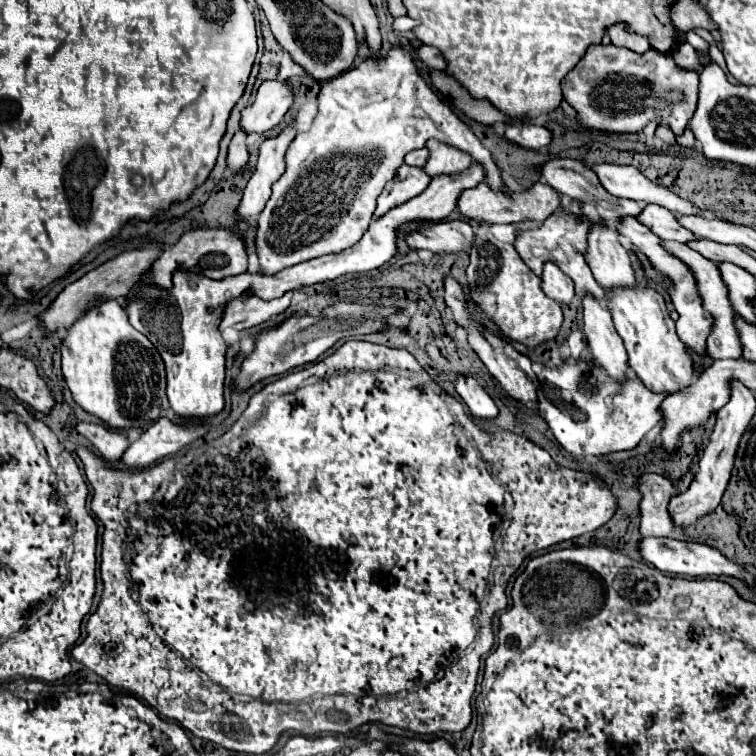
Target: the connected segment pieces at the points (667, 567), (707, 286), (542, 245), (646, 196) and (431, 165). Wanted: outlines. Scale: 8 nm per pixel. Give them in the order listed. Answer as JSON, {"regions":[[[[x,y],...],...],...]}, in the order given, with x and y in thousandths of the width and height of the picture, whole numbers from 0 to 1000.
{"regions":[[[[860,709],[860,712],[849,712],[844,720],[847,735],[868,749],[870,754],[881,757],[881,759],[907,759],[907,762],[937,762],[937,759],[947,759],[947,762],[974,762],[974,765],[984,765],[992,775],[997,775],[997,762],[989,759],[981,749],[966,743],[955,730],[950,730],[942,722],[926,720],[926,717],[907,717],[907,714],[892,714],[892,712],[870,712],[870,709]]],[[[873,317],[873,323],[878,325],[881,333],[894,339],[899,347],[905,347],[918,362],[921,381],[923,381],[923,389],[929,394],[929,405],[942,418],[942,439],[937,444],[937,468],[942,474],[976,474],[976,471],[981,471],[979,468],[979,450],[974,447],[974,434],[968,431],[968,405],[963,399],[963,384],[960,384],[960,378],[958,378],[958,373],[952,368],[950,352],[942,344],[937,344],[929,336],[918,333],[915,328],[910,328],[907,323],[886,320],[886,317]]],[[[757,267],[751,275],[743,278],[741,286],[725,286],[725,288],[720,291],[717,302],[712,302],[712,304],[698,304],[698,307],[688,307],[688,310],[683,312],[683,323],[680,323],[680,325],[683,325],[685,336],[688,336],[688,341],[696,347],[696,352],[698,352],[709,365],[714,365],[720,349],[722,349],[725,344],[730,344],[730,341],[717,341],[717,333],[743,331],[743,333],[749,336],[749,347],[735,347],[735,349],[741,352],[741,357],[743,357],[746,362],[751,362],[751,365],[759,370],[759,376],[762,376],[762,394],[770,399],[772,392],[778,389],[778,392],[783,392],[786,397],[796,399],[796,397],[799,397],[799,384],[794,384],[794,378],[791,378],[791,373],[786,370],[783,357],[780,357],[780,352],[778,352],[778,347],[775,347],[775,328],[778,328],[775,312],[778,312],[778,307],[780,307],[780,299],[778,299],[780,294],[778,294],[775,288],[772,288],[770,294],[762,294],[759,286],[772,286],[770,278],[767,278],[767,267]]],[[[794,217],[794,220],[783,220],[783,225],[794,235],[794,243],[812,259],[833,262],[854,270],[870,270],[897,283],[923,283],[923,275],[918,270],[897,262],[884,249],[865,243],[839,220]]],[[[566,188],[563,190],[569,206],[561,217],[561,228],[569,235],[585,233],[585,230],[608,230],[614,225],[622,222],[624,209],[619,209],[619,204],[608,204],[608,198],[598,198],[595,193],[587,193],[585,188]]]]}

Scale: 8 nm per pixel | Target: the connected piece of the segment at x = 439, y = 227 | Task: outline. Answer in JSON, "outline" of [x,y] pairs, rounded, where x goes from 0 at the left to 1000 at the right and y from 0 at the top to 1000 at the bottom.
{"outline":[[[616,291],[579,294],[577,299],[553,302],[537,315],[545,331],[561,328],[569,333],[614,333],[616,325],[627,323],[624,299]]]}

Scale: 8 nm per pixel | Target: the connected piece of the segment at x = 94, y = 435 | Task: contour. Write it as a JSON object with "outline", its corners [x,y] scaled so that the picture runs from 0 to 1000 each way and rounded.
{"outline":[[[106,558],[106,561],[101,561],[101,571],[124,590],[127,601],[138,611],[153,611],[159,606],[159,601],[169,593],[169,579],[164,577],[164,571],[153,571],[153,569],[148,571],[146,566],[135,563],[135,561]]]}

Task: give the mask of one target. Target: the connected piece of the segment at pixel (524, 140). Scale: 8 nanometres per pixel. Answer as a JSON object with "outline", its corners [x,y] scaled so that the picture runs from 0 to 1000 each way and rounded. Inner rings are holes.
{"outline":[[[675,164],[667,180],[701,198],[714,198],[730,188],[728,172],[720,167],[709,167],[709,164]]]}

